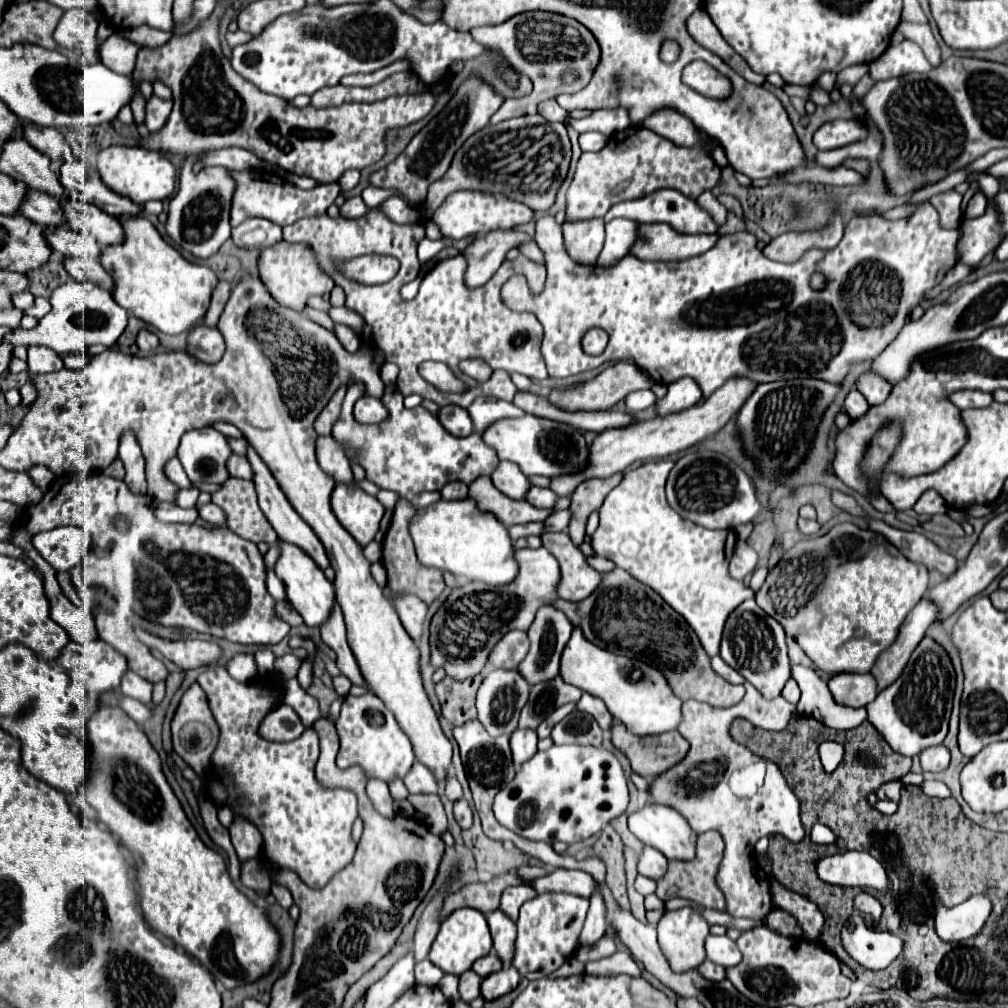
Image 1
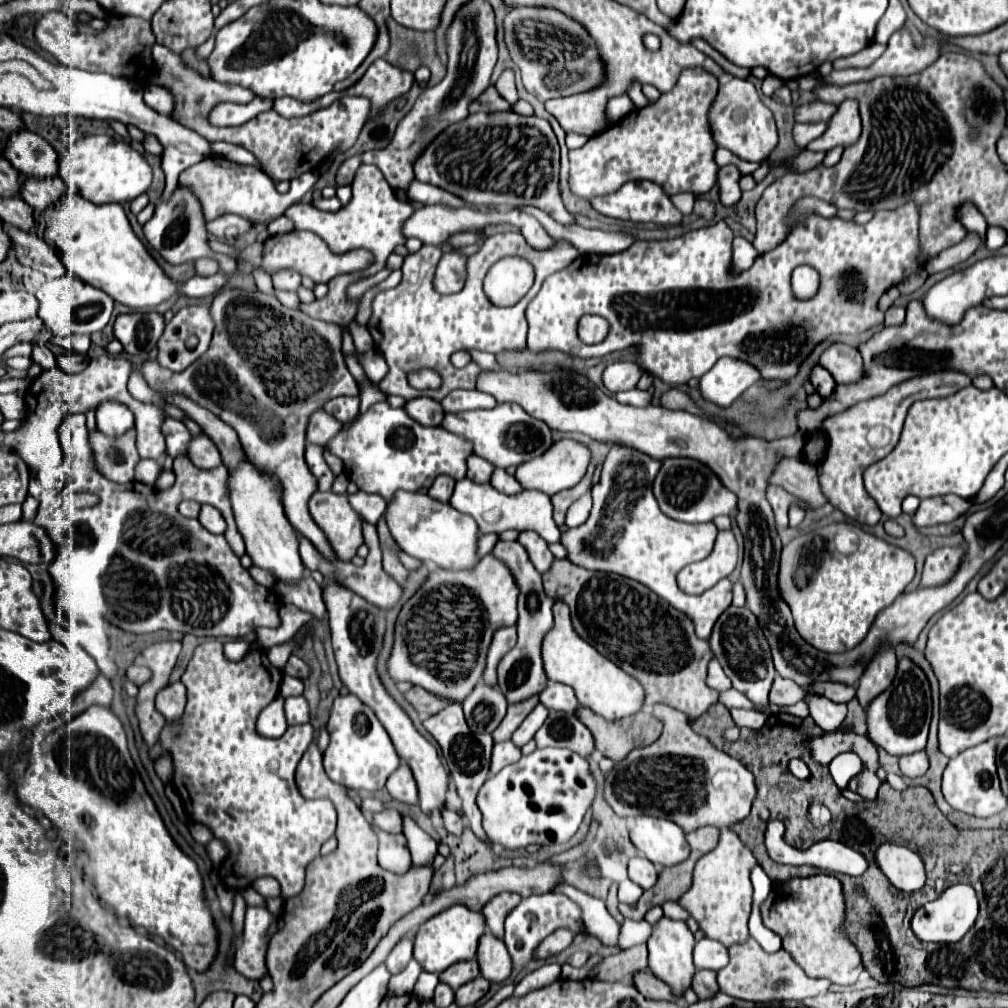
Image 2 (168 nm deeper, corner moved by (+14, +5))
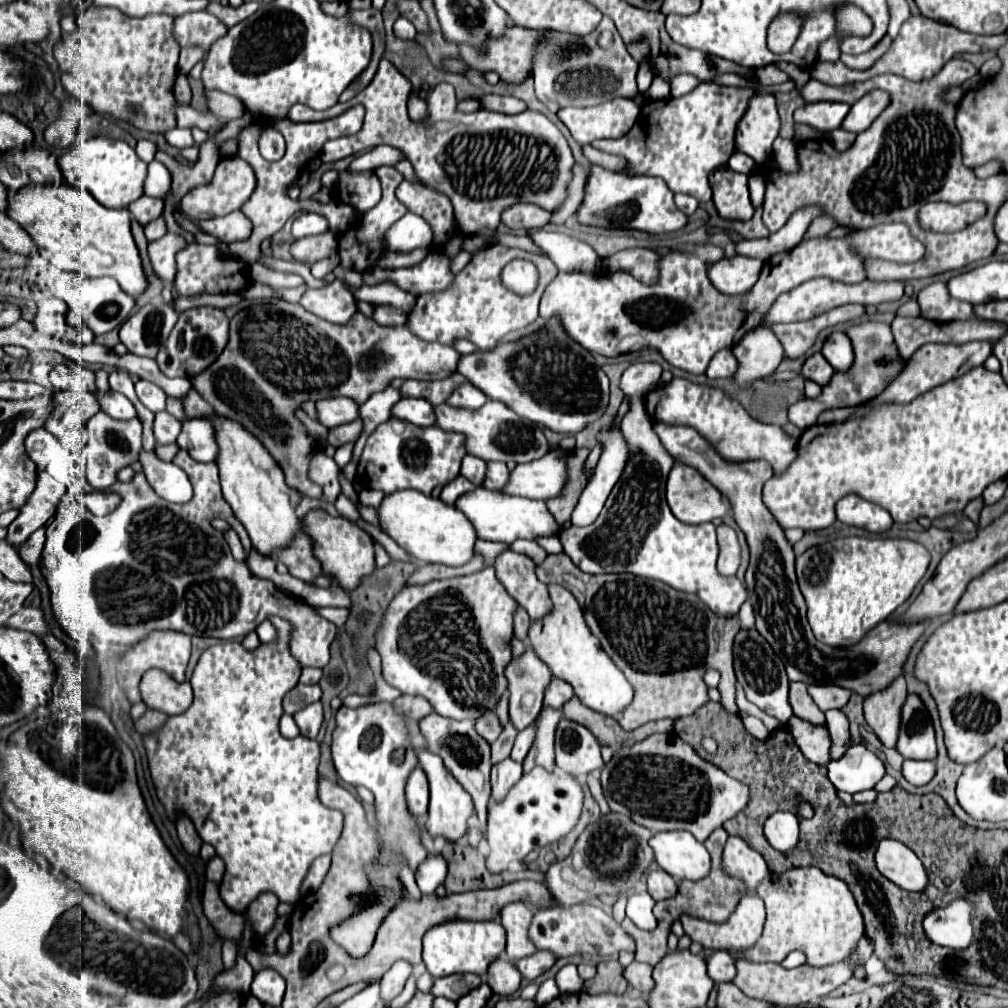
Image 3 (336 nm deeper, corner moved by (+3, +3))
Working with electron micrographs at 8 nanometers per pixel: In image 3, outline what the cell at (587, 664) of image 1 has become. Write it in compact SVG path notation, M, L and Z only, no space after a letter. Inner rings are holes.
M556 583L548 585L548 593L552 597L552 611L544 619L534 619L528 629L528 639L536 655L548 665L554 677L566 681L576 691L576 697L590 709L618 717L622 709L632 701L634 689L626 681L624 673L614 665L614 661L604 653L600 641L590 633L582 607L574 599L566 587L558 587Z

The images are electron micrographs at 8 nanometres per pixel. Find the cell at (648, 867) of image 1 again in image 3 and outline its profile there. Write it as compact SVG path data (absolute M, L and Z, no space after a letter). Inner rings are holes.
M658 869L648 875L648 893L652 895L654 901L670 899L672 895L676 895L676 891L678 891L678 883L666 871Z

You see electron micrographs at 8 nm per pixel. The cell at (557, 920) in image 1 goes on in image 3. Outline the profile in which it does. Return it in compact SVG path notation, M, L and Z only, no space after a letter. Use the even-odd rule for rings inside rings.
M578 903L570 907L550 907L550 909L538 909L532 919L530 927L530 939L538 949L552 951L556 957L570 957L570 955L600 955L600 957L612 957L620 951L636 951L634 941L630 935L624 933L620 923L616 923L608 913L604 913L598 907Z

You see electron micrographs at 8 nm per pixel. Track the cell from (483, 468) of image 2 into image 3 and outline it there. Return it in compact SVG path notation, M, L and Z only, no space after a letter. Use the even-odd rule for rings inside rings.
M466 455L462 459L460 475L466 477L468 481L472 481L474 485L482 485L484 475L486 475L486 461L482 461L482 459L474 457L474 455Z

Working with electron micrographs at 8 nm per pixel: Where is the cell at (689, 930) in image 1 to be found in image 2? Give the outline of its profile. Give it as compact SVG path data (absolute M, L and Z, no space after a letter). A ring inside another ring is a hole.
M661 917L655 927L653 927L653 933L647 941L647 947L649 947L649 969L655 977L659 977L661 981L665 981L673 993L677 995L683 995L683 991L687 987L691 987L691 977L695 973L695 965L693 965L693 945L695 945L695 937L693 933L689 931L687 923L685 921L675 921L675 919L669 919L669 917Z

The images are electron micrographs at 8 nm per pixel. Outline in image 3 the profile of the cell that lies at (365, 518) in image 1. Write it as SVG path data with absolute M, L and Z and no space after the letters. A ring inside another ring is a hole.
M310 511L304 517L304 533L308 533L312 547L316 547L316 559L320 559L324 575L332 577L344 591L360 587L360 579L364 579L364 575L372 575L376 569L372 539L352 521L330 517L324 511Z

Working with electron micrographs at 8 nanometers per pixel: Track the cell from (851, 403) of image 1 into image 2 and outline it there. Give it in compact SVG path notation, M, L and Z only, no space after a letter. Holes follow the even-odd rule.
M815 367L815 369L813 369L813 373L811 373L811 383L813 383L813 387L817 389L817 393L819 393L823 399L831 397L833 389L837 387L837 383L833 381L833 377L831 377L823 367Z

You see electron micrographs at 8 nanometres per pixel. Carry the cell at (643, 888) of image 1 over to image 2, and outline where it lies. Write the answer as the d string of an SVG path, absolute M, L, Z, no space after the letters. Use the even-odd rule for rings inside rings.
M625 879L619 883L619 901L623 903L635 903L641 897L641 893L643 889L637 883L633 883L631 879Z

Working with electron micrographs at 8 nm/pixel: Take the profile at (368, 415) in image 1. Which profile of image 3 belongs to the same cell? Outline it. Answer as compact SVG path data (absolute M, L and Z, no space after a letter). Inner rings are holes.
M332 397L316 401L316 417L318 423L326 429L338 427L344 423L352 423L358 419L358 405L348 397Z

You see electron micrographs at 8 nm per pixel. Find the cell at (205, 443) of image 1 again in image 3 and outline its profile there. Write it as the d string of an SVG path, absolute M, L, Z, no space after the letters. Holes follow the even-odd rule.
M166 411L156 413L156 417L154 417L154 435L156 435L156 441L160 445L174 443L178 433L180 433L180 421L178 419L174 419Z

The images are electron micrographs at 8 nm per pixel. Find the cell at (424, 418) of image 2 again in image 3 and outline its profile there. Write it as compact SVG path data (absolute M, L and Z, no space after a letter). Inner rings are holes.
M402 397L394 407L392 407L392 417L410 421L420 427L434 425L436 415L432 405L426 399L412 399L412 397Z

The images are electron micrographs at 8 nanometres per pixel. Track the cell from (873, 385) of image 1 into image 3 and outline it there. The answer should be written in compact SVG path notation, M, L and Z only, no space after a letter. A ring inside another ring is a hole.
M834 331L824 341L822 355L834 367L834 371L846 371L852 365L852 359L854 359L852 343L850 343L850 339L844 333Z

